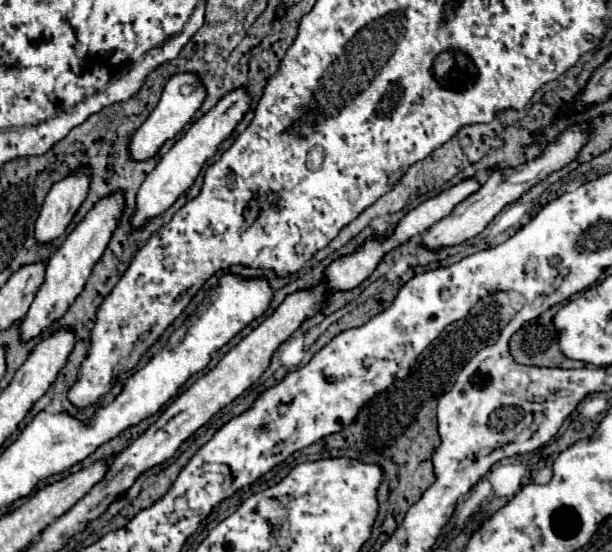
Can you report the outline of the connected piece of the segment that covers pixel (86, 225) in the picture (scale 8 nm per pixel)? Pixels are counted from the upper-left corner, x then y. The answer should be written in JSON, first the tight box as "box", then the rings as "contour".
{"box":[21,190,125,340],"contour":[[[117,190],[111,192],[111,196],[105,196],[103,200],[99,200],[89,212],[87,216],[75,226],[75,230],[67,236],[67,240],[63,242],[63,246],[57,250],[55,256],[51,256],[51,260],[47,262],[47,272],[45,272],[45,282],[39,288],[25,320],[21,322],[21,338],[29,340],[33,336],[37,336],[43,328],[47,328],[49,324],[53,324],[57,318],[63,316],[63,312],[67,312],[67,308],[73,304],[73,300],[79,296],[79,292],[83,290],[83,284],[87,282],[91,268],[95,266],[95,262],[101,258],[101,254],[105,252],[121,216],[125,210],[125,192]]]}

